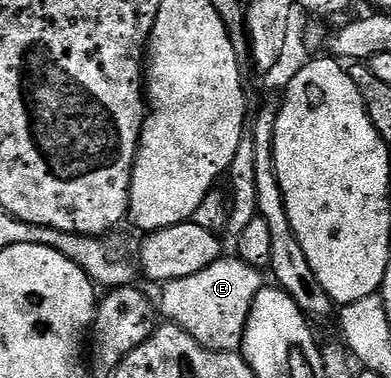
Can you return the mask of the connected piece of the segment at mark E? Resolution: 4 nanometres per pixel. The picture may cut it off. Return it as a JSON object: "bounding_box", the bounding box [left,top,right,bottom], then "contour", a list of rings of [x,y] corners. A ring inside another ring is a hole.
{"bounding_box":[159,258,263,352],"contour":[[[240,258],[216,260],[207,270],[191,274],[191,278],[168,281],[161,292],[159,308],[166,321],[181,328],[195,342],[213,352],[236,352],[245,343],[245,327],[251,306],[263,287],[262,269]],[[165,311],[165,312],[164,312]]]}

